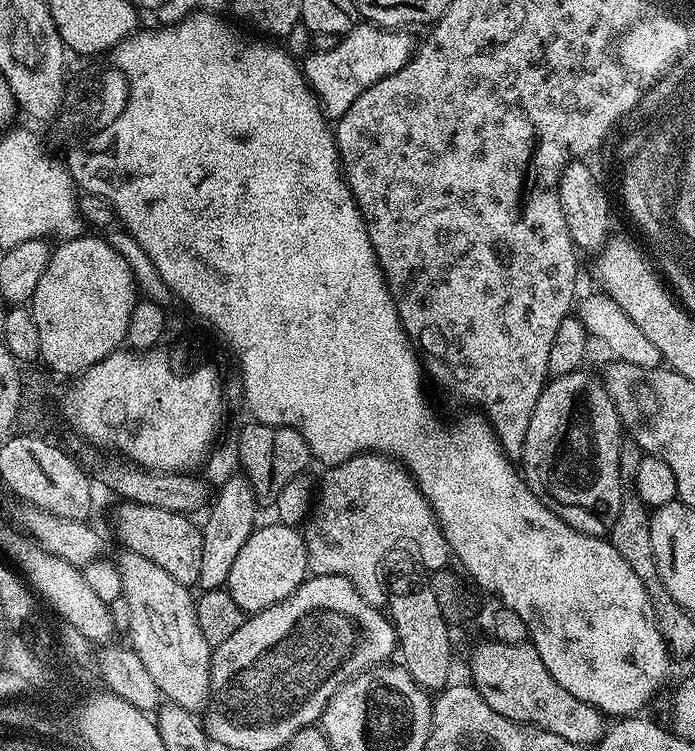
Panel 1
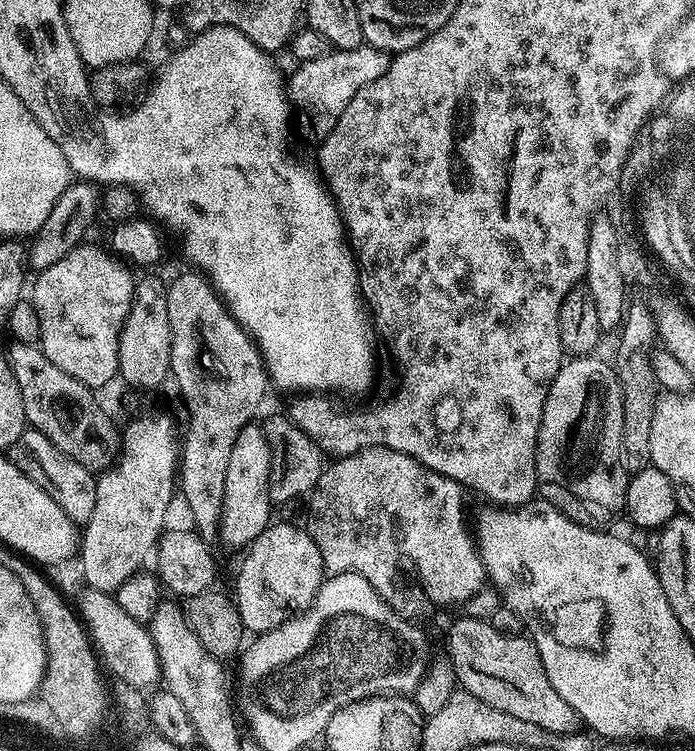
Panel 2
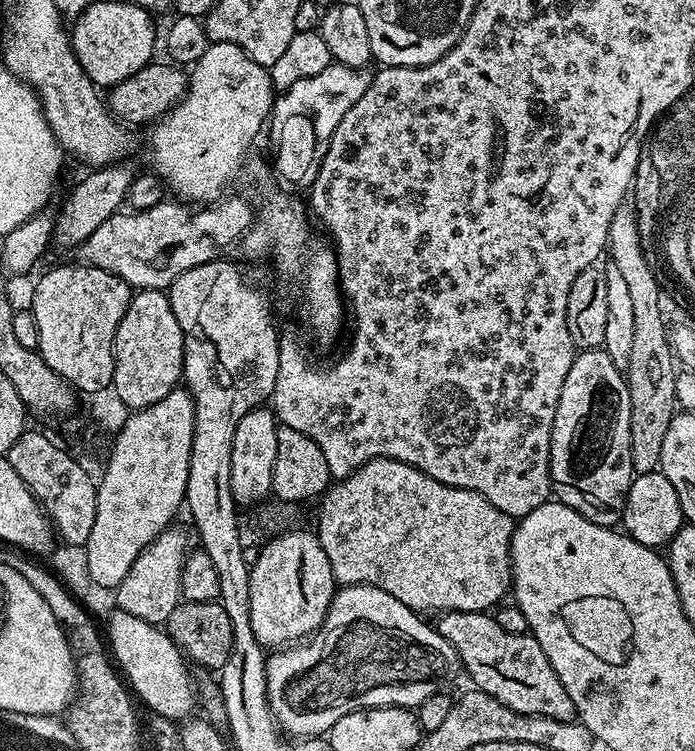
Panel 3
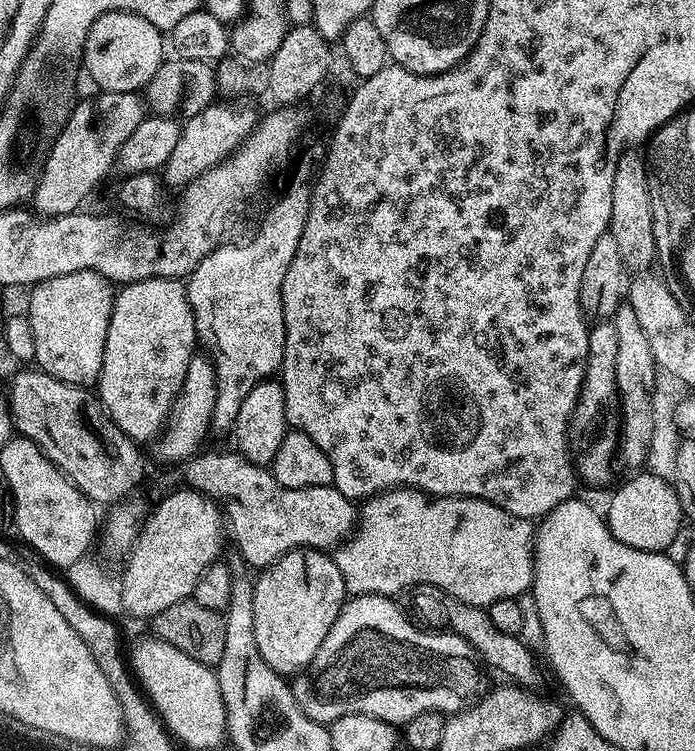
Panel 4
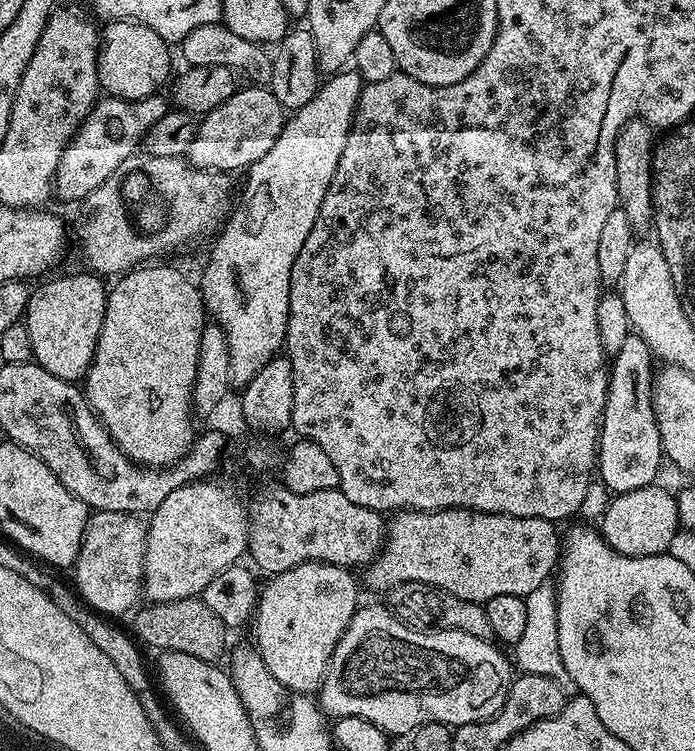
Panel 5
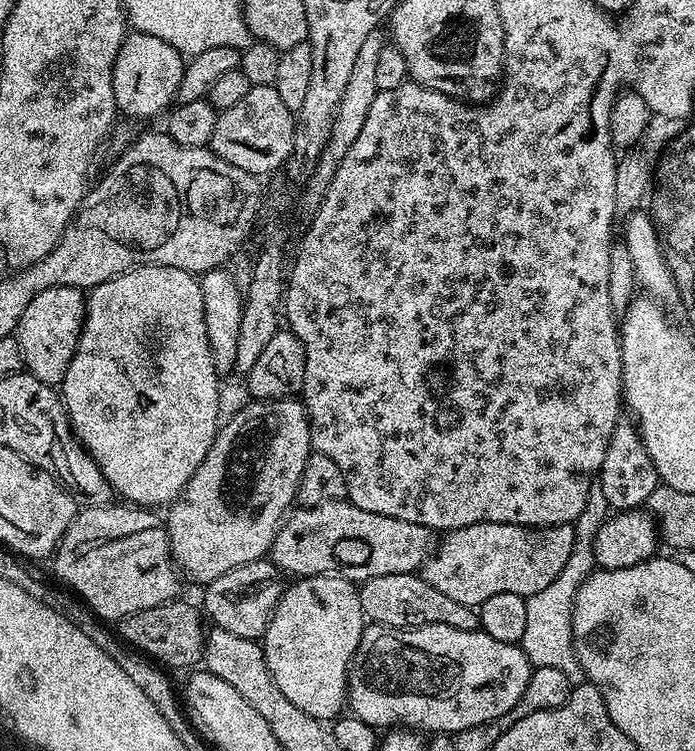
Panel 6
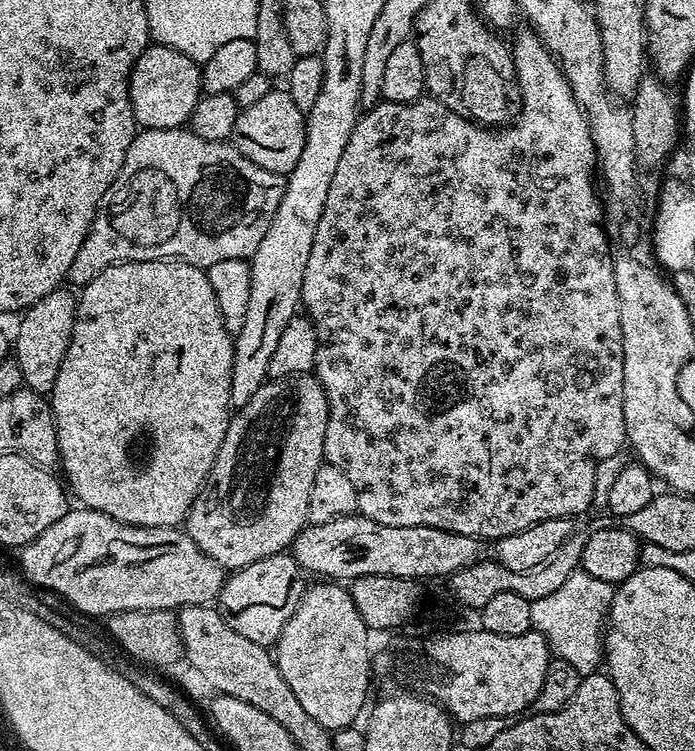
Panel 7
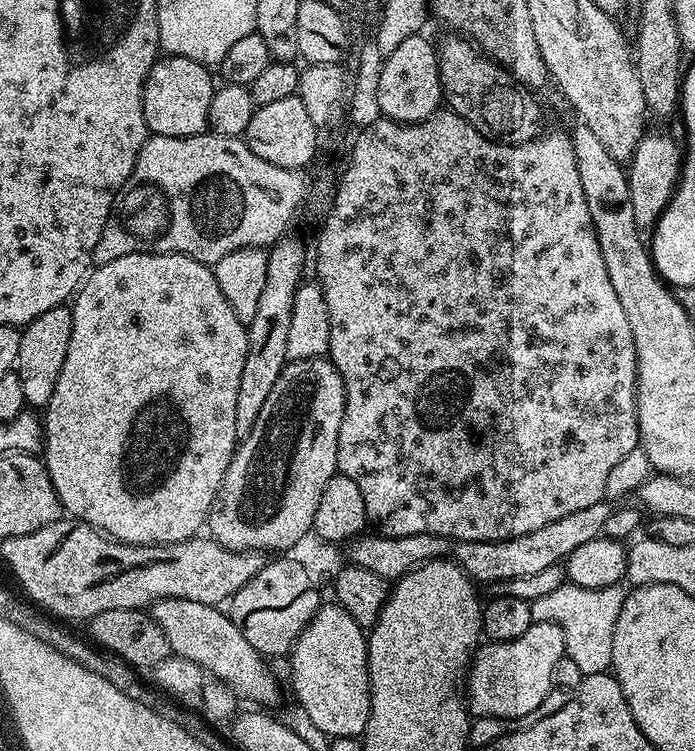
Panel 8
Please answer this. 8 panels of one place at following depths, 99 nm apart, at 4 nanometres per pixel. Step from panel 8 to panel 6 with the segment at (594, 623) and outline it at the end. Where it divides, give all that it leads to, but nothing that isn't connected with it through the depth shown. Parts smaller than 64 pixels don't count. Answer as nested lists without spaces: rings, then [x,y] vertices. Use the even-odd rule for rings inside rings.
[[[593,486],[586,498],[586,506],[582,506],[582,514],[574,521],[576,526],[576,541],[574,550],[570,550],[570,559],[566,566],[562,566],[558,578],[546,586],[546,590],[538,590],[538,594],[526,599],[526,630],[522,634],[519,645],[526,654],[526,658],[533,668],[551,666],[566,674],[566,678],[575,686],[585,683],[586,677],[582,666],[578,662],[578,654],[572,637],[572,611],[580,584],[597,567],[596,559],[592,553],[592,543],[598,530],[610,515],[610,509],[602,490]]]

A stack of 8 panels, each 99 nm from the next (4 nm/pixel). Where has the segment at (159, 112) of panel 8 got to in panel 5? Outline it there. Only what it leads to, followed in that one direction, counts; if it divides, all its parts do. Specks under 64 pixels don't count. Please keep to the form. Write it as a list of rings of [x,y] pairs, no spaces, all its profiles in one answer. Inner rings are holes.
[[[113,20],[105,23],[98,54],[98,78],[101,89],[107,95],[123,100],[141,100],[157,95],[158,90],[163,89],[160,87],[164,83],[167,85],[173,75],[172,56],[168,53],[168,48],[169,41],[163,40],[154,30],[132,20]]]

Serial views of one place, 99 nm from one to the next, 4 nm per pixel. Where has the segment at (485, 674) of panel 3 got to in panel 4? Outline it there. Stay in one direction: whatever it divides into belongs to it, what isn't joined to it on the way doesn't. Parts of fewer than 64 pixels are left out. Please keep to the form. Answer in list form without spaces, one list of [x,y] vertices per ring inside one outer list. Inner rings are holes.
[[[419,584],[411,596],[413,606],[420,611],[421,618],[425,620],[423,623],[429,629],[452,632],[455,636],[462,637],[471,646],[473,653],[481,661],[484,659],[504,679],[501,681],[524,690],[535,689],[533,687],[540,680],[540,668],[532,657],[533,649],[521,637],[502,634],[502,630],[497,630],[485,609],[463,604],[461,600],[454,598],[454,594],[429,584]]]

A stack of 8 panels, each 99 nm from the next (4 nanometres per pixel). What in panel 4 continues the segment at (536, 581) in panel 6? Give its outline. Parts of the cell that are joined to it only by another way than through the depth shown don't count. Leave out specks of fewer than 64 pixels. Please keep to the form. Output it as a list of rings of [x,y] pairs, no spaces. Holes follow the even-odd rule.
[[[385,488],[369,496],[359,505],[356,523],[354,525],[354,534],[349,535],[335,549],[334,559],[338,566],[338,574],[342,574],[345,593],[352,596],[386,596],[389,598],[399,597],[399,592],[407,593],[409,590],[415,590],[419,584],[429,584],[438,586],[454,598],[461,600],[463,604],[469,604],[475,608],[487,610],[494,602],[502,598],[515,600],[523,597],[532,587],[532,562],[534,559],[534,524],[533,521],[510,514],[498,506],[494,506],[485,500],[470,498],[469,496],[429,496],[428,493],[420,491],[419,488]]]

